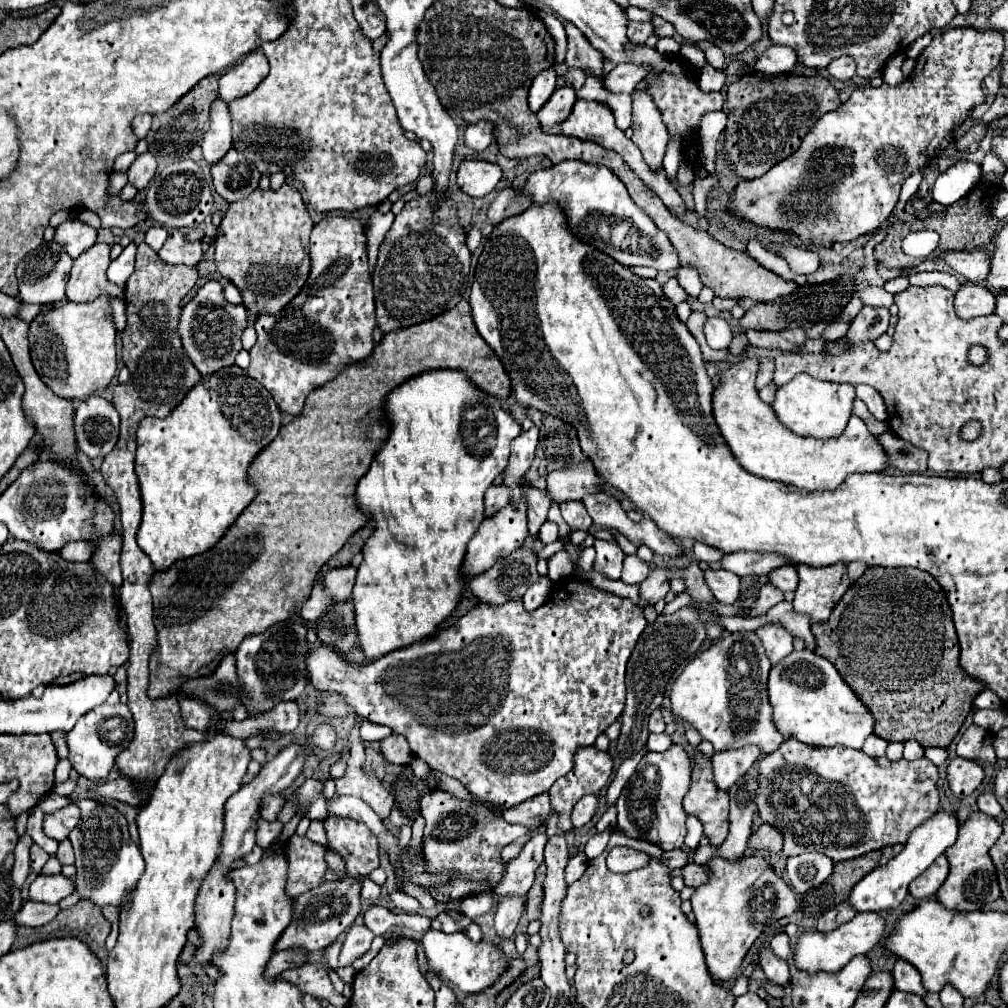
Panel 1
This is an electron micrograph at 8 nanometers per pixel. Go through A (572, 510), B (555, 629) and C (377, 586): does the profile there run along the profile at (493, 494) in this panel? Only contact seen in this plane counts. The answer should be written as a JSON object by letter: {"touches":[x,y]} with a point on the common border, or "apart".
{"A":"apart","B":"apart","C":{"touches":[483,501]}}

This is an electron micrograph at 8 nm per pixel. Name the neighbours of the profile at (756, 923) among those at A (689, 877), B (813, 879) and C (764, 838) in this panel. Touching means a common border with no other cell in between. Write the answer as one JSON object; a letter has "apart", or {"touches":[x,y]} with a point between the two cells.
{"A":{"touches":[710,875]},"B":{"touches":[790,886]},"C":{"touches":[757,852]}}

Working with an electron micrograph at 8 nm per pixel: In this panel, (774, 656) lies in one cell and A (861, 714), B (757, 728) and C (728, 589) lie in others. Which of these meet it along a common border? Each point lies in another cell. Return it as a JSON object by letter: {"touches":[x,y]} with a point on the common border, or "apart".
{"A":{"touches":[783,659]},"B":{"touches":[763,649]},"C":"apart"}

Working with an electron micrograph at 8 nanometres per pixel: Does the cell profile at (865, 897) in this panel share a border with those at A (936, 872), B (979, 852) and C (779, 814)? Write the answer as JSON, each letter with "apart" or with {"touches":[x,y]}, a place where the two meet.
{"A":{"touches":[923,871]},"B":{"touches":[955,840]},"C":{"touches":[920,825]}}

